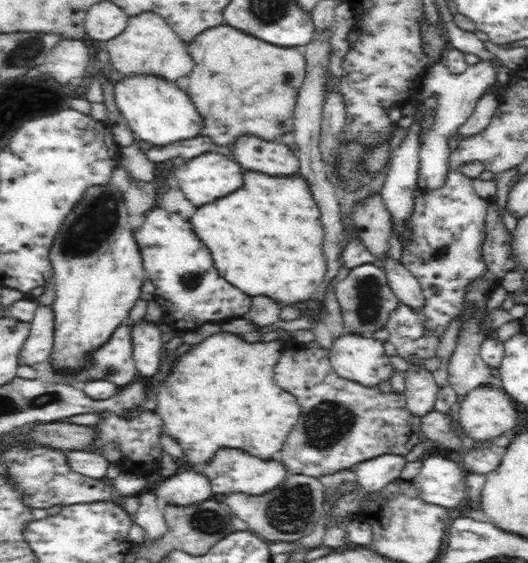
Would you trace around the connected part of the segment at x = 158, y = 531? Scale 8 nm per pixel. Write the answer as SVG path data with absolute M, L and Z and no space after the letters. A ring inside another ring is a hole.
M151 487L138 493L139 508L133 518L133 523L141 525L147 531L145 541L153 540L167 530L162 505Z

